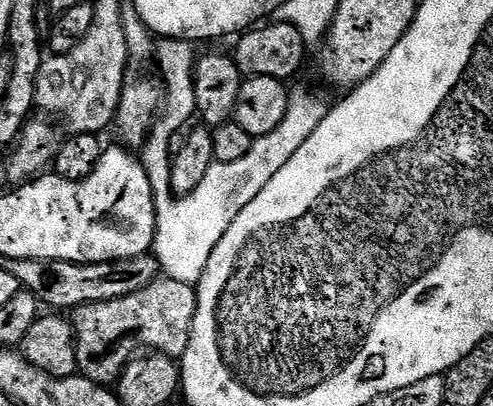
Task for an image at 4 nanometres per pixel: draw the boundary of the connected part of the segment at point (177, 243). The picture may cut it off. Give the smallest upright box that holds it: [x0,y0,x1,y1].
[152,92,327,287]

